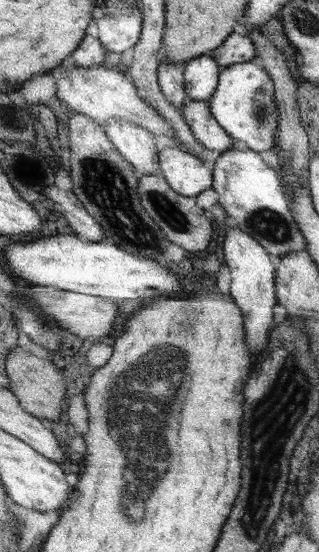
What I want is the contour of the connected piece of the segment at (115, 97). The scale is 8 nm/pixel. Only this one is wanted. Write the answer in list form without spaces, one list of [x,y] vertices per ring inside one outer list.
[[[62,65],[50,72],[50,75],[53,75],[56,80],[58,97],[73,110],[91,117],[100,125],[105,126],[113,119],[126,119],[137,123],[154,136],[166,136],[174,142],[174,145],[180,147],[180,143],[175,141],[175,131],[170,127],[171,123],[140,95],[134,82],[132,84],[132,81],[126,78],[126,72],[120,73],[103,65],[90,68],[74,65],[72,72],[68,72]]]

